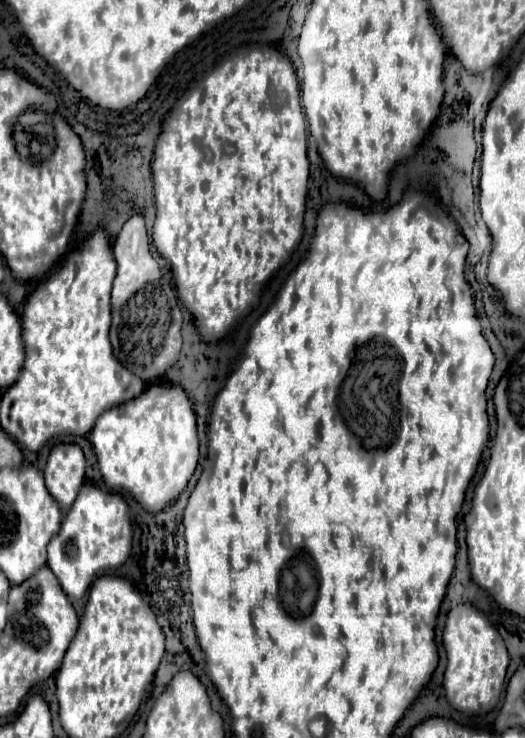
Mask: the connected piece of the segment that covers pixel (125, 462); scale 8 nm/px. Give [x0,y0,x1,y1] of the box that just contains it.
[90,383,198,513]

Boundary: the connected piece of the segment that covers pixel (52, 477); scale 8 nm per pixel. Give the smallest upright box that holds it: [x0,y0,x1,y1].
[44,443,84,513]

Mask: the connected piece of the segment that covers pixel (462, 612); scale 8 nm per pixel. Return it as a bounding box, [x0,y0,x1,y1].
[442,603,508,713]

